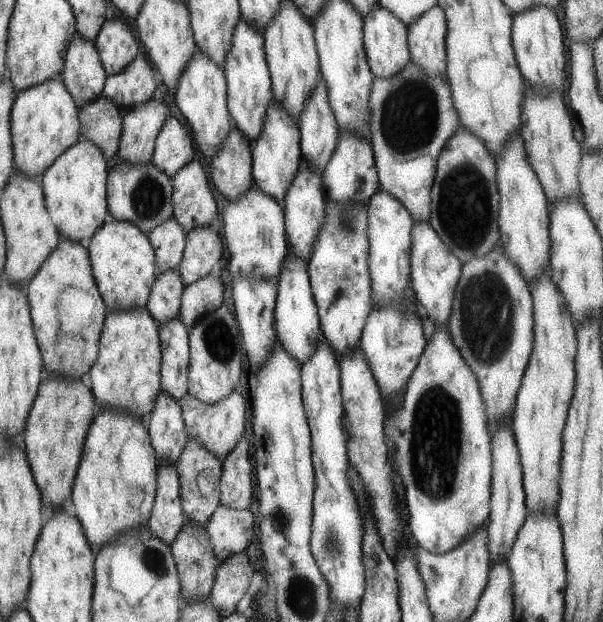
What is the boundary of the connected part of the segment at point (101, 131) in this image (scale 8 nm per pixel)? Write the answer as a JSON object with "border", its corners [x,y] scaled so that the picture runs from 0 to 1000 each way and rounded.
{"border":[[[169,154],[143,164],[139,170],[133,170],[129,180],[133,223],[146,225],[156,235],[163,235],[177,260],[196,241],[202,182],[204,178],[189,164]]]}

